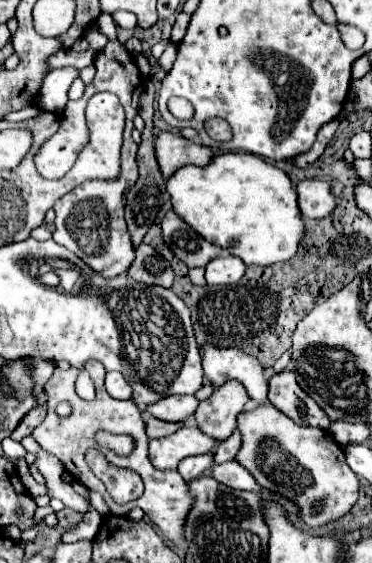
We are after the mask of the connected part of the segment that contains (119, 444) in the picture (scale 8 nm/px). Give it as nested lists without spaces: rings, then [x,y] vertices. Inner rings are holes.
[[[98,433],[96,435],[96,441],[100,445],[106,445],[110,449],[114,449],[116,453],[124,455],[124,453],[130,453],[132,451],[132,439],[130,437],[124,437],[124,435],[110,435],[110,433]]]

